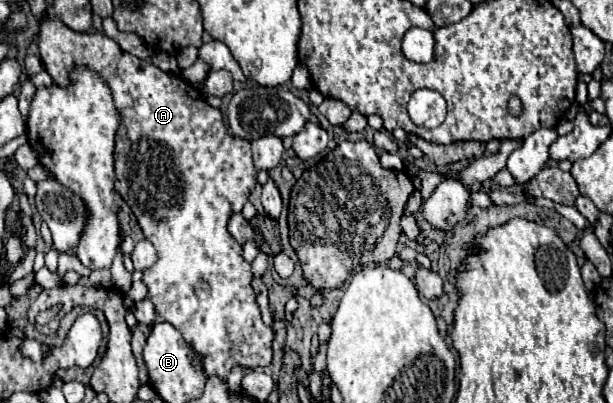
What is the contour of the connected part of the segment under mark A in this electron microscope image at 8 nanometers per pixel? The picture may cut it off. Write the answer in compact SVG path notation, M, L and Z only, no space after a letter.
M48 16L40 22L38 40L44 68L58 86L70 86L72 70L84 66L96 72L112 90L116 110L122 118L114 144L114 190L132 208L146 240L152 242L158 252L156 264L144 270L142 276L156 312L180 330L200 358L194 366L200 364L208 378L220 376L224 380L234 366L266 368L272 362L272 328L262 324L256 292L252 288L252 268L242 258L242 246L232 240L226 230L230 216L242 212L242 206L256 186L250 142L228 132L222 112L202 100L202 94L194 84L154 68L152 62L122 52L114 40L100 32L74 32L58 18Z

